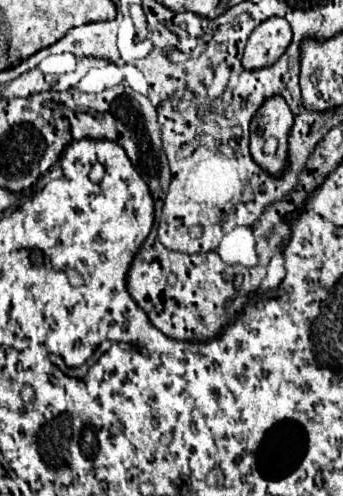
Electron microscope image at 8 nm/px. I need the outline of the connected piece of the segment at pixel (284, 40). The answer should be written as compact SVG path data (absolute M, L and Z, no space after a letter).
M269 18L257 26L245 46L243 68L259 70L275 64L291 44L291 26L283 18Z

